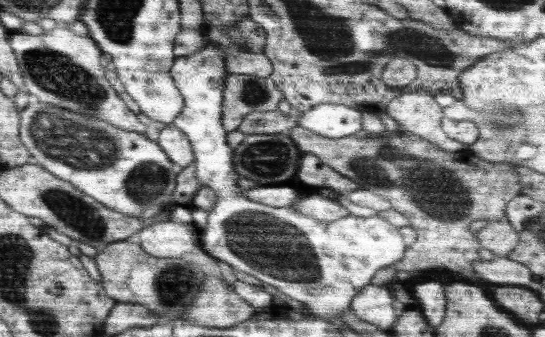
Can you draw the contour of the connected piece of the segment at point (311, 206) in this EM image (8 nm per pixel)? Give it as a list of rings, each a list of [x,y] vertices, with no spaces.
[[[320,193],[303,195],[299,199],[299,203],[294,203],[293,208],[301,215],[312,217],[317,221],[337,221],[350,215],[349,210],[337,202],[337,200],[324,197]]]

